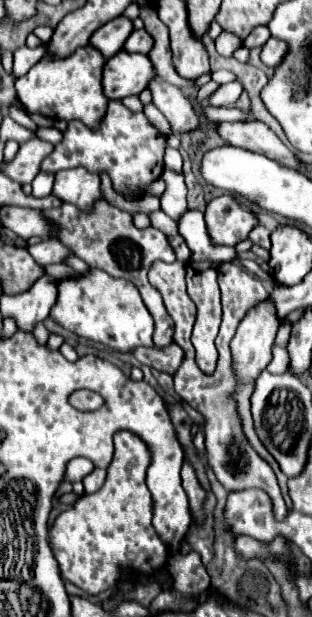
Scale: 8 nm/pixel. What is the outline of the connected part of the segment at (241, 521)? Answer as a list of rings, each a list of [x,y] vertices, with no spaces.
[[[254,488],[230,492],[224,516],[234,536],[246,534],[260,542],[272,542],[274,536],[284,534],[284,520],[272,516],[272,500]]]

